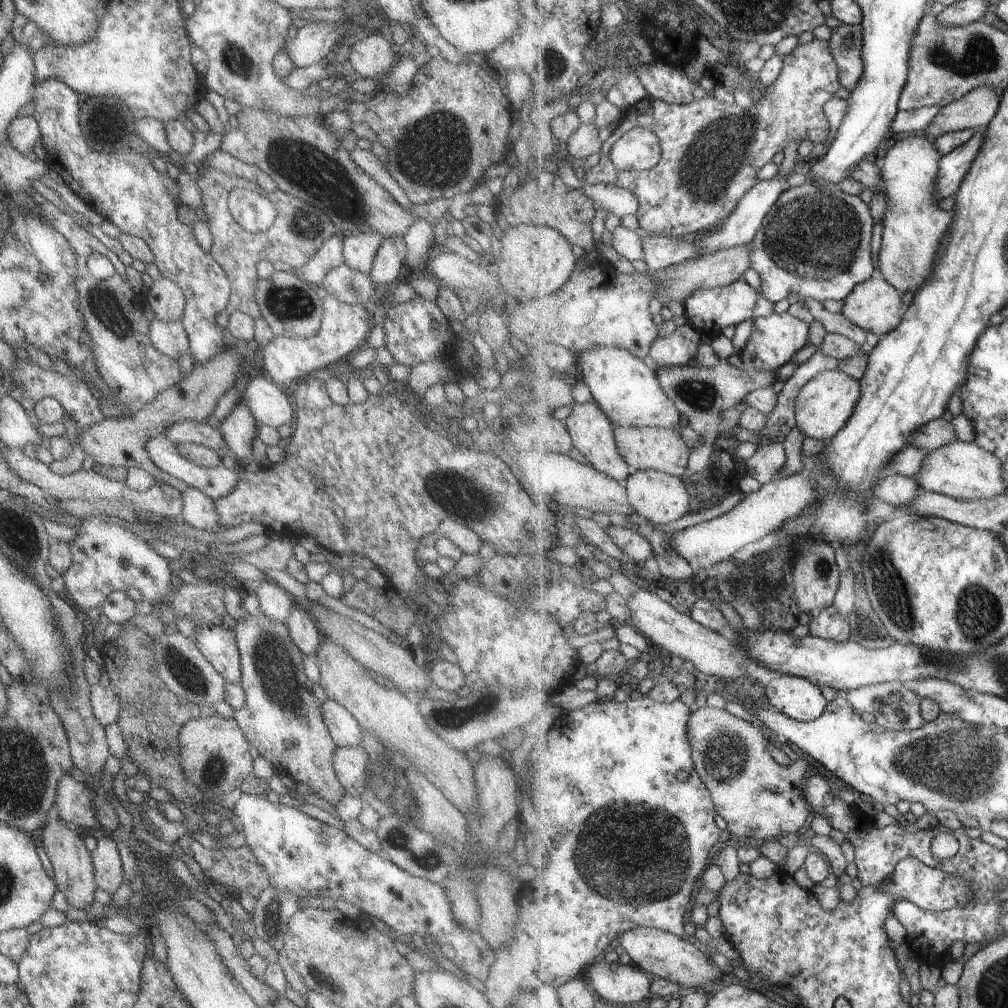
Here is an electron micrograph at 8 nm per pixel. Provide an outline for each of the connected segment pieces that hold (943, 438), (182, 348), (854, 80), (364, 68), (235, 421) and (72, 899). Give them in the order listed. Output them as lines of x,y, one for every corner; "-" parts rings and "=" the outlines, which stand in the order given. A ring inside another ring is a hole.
933,419
914,432
910,438
911,444
924,451
933,452
942,446
957,440
953,424
944,419
=
154,318
148,326
148,339
157,352
173,360
188,354
188,340
180,321
165,322
=
841,24
829,42
840,65
840,81
851,93
856,90
864,73
864,30
862,25
-
850,39
850,43
848,43
=
380,33
360,37
350,45
349,64
355,74
361,78
377,79
387,74
393,66
393,54
389,42
=
241,400
221,422
218,429
229,452
235,457
238,464
249,461
251,441
255,438
256,428
256,420
=
50,815
39,830
39,839
53,868
56,889
65,896
68,906
83,909
93,906
93,892
96,889
90,852
75,831
69,829
57,816

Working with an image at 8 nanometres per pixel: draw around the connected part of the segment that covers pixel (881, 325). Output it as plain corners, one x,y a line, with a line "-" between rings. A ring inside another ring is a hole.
881,269
864,283
858,284
851,295
844,300
841,314
851,323
862,328
866,333
872,332
878,338
894,331
904,318
902,294
884,277

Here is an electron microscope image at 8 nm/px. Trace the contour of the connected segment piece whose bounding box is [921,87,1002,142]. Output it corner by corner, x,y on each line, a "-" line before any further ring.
979,87
967,93
961,100
948,104
936,114
933,122
921,132
935,142
950,132
973,129
979,132
995,118
1002,96
989,87

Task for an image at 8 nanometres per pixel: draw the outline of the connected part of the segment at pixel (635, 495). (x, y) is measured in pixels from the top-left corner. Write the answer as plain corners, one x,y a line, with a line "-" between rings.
655,469
636,470
625,481
625,486
628,490
629,502
637,514
645,517
653,524
669,524
669,522
679,520
681,516
690,512
691,496
689,496
685,482
678,476

